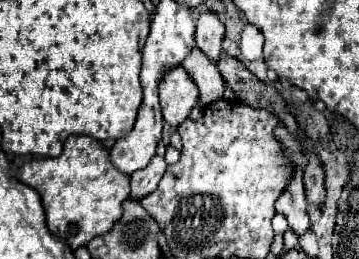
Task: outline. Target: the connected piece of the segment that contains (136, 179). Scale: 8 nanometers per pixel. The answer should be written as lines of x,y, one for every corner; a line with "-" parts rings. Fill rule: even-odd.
155,155
143,171
135,171
131,175
131,197
141,199
141,197
149,195
151,191
155,191
161,177
163,177
163,173
165,173
165,169
167,169
165,159

